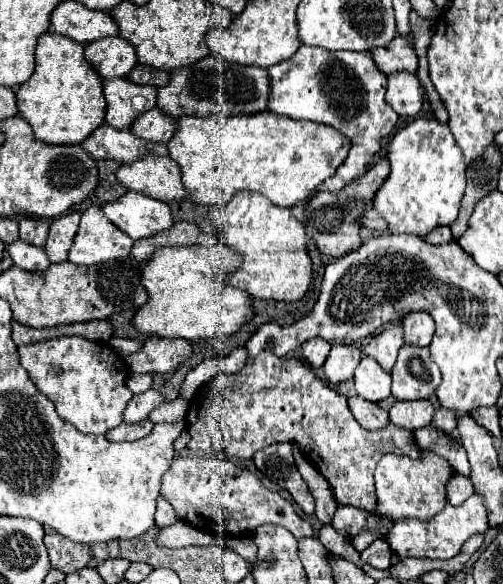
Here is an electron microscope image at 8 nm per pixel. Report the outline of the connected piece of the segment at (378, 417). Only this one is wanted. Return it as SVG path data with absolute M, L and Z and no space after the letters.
M349 395L347 403L349 403L349 409L351 409L353 417L357 419L357 423L369 431L381 429L381 427L385 427L385 423L389 423L387 411L381 409L377 403L369 403L367 399L361 399L359 395Z

